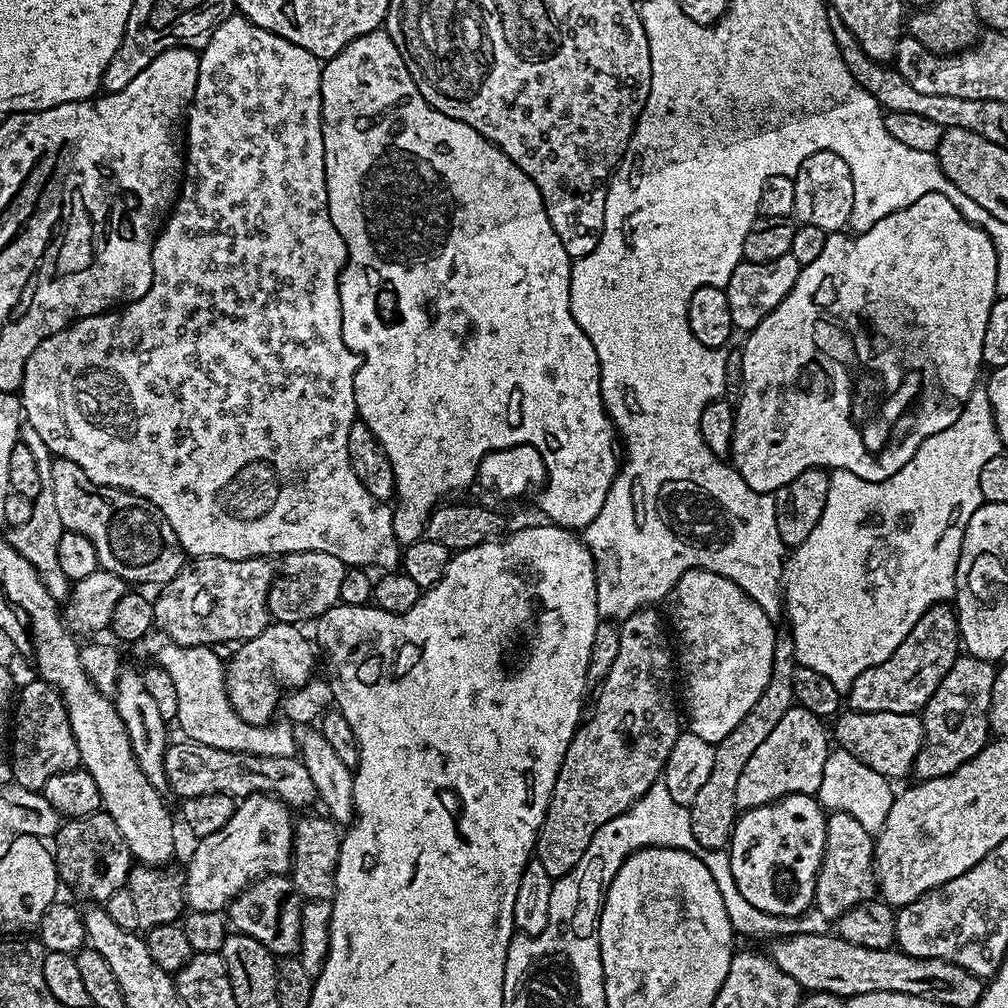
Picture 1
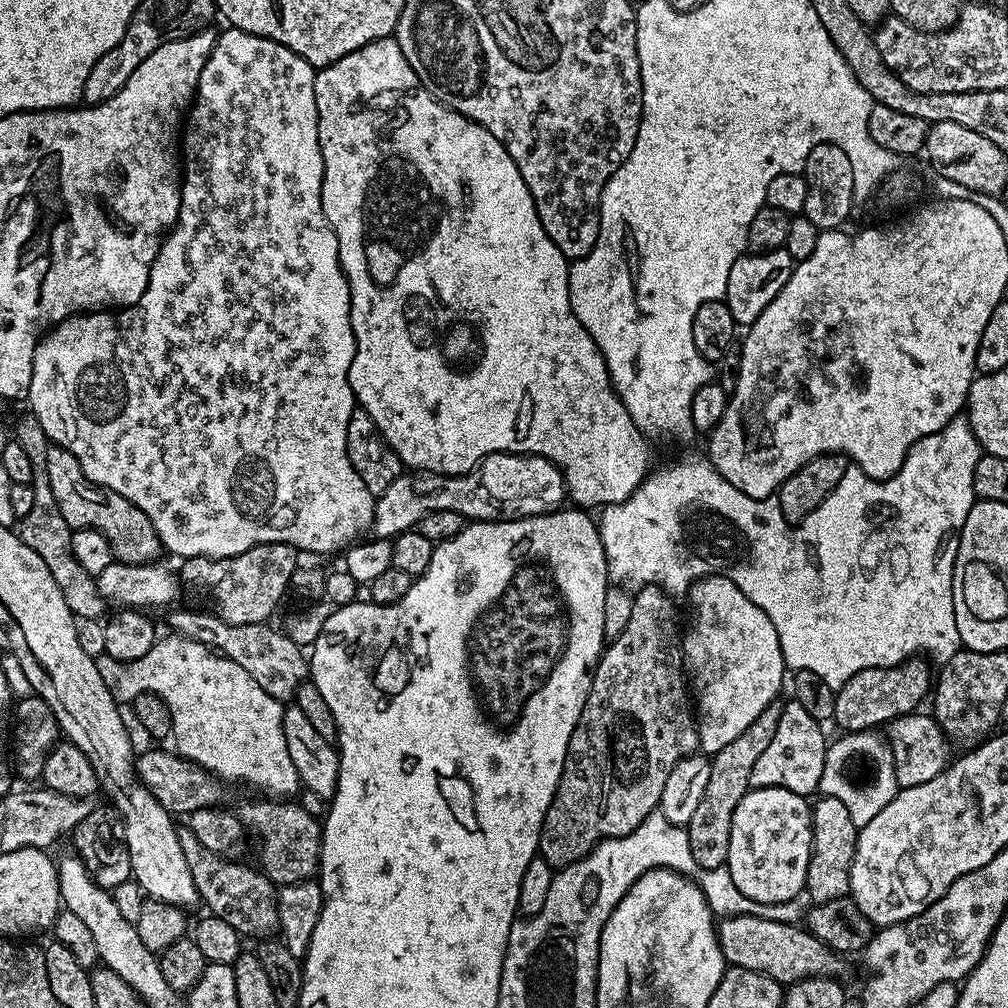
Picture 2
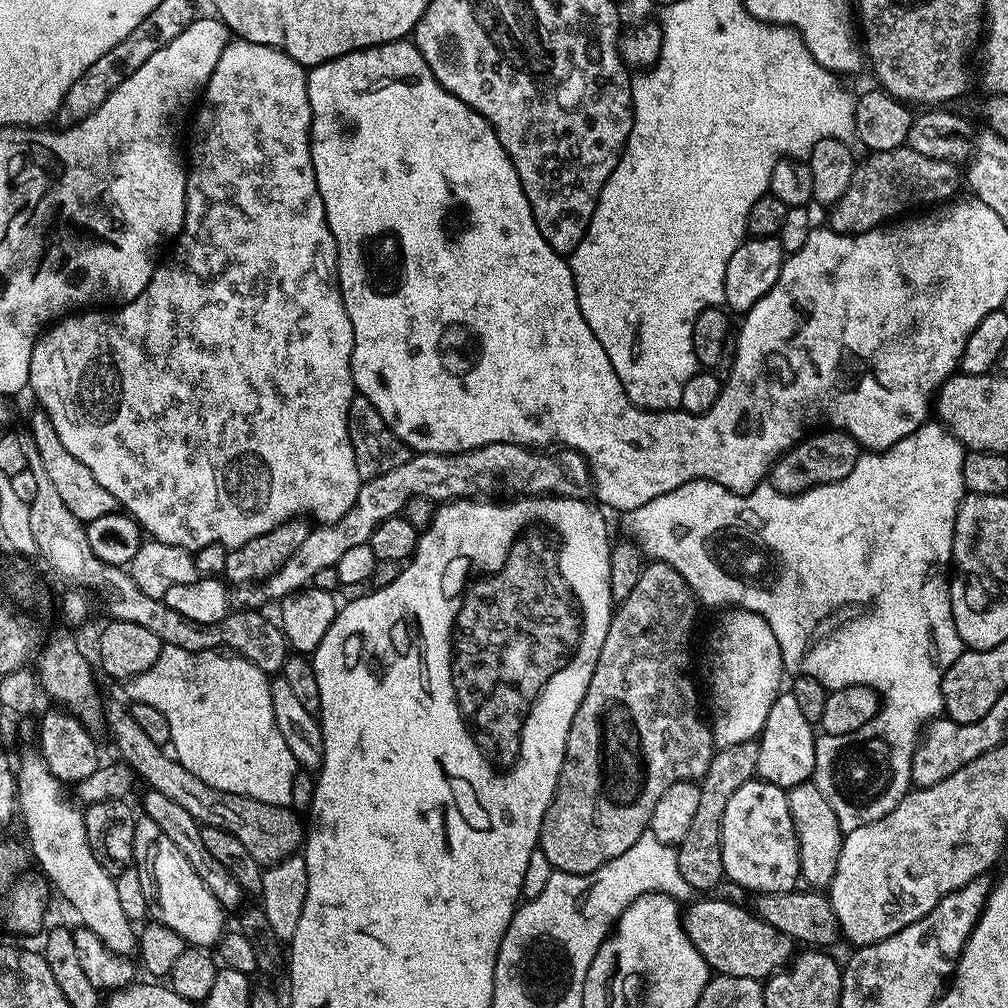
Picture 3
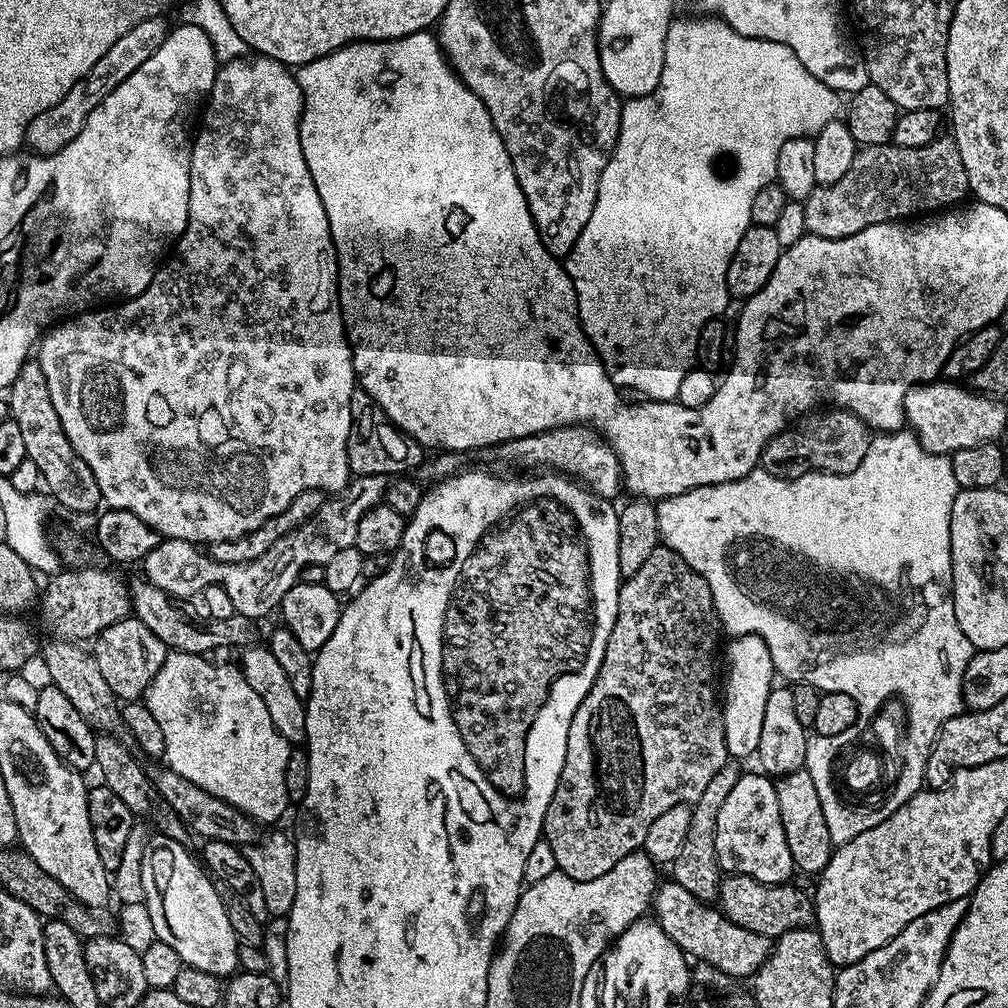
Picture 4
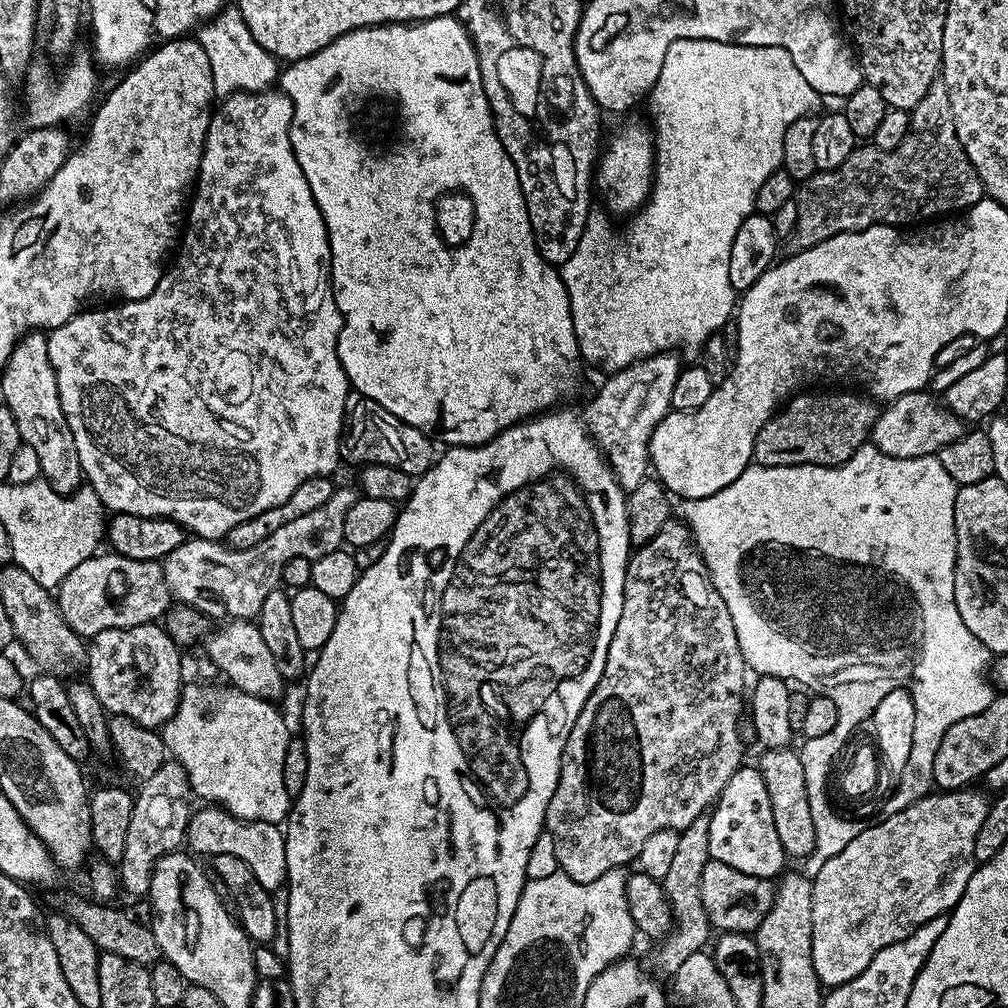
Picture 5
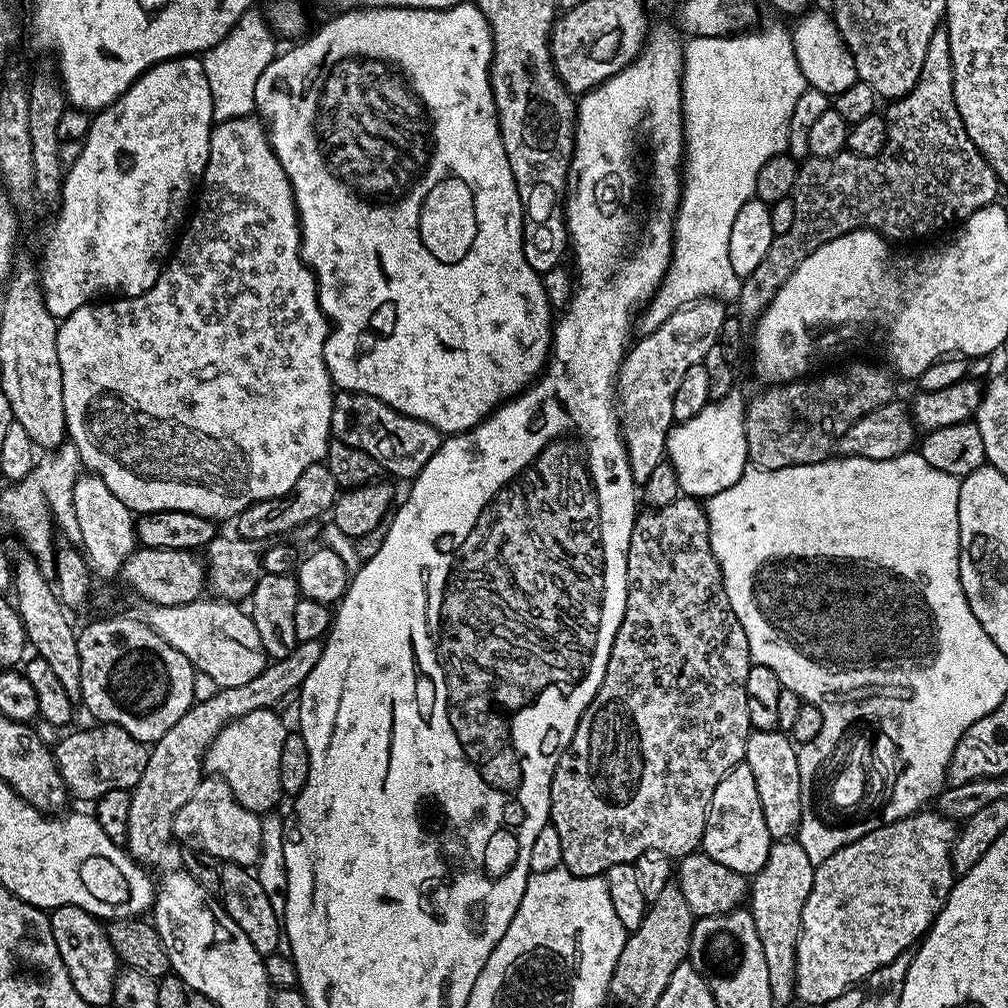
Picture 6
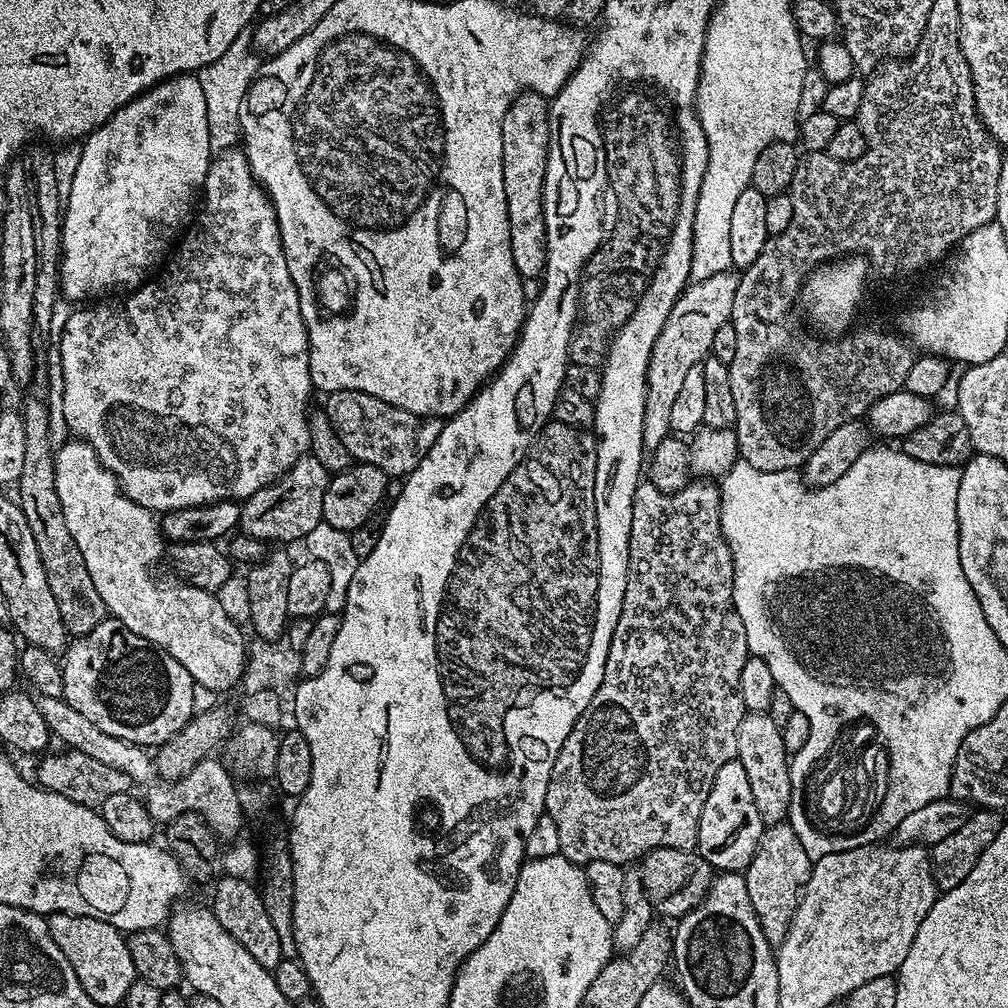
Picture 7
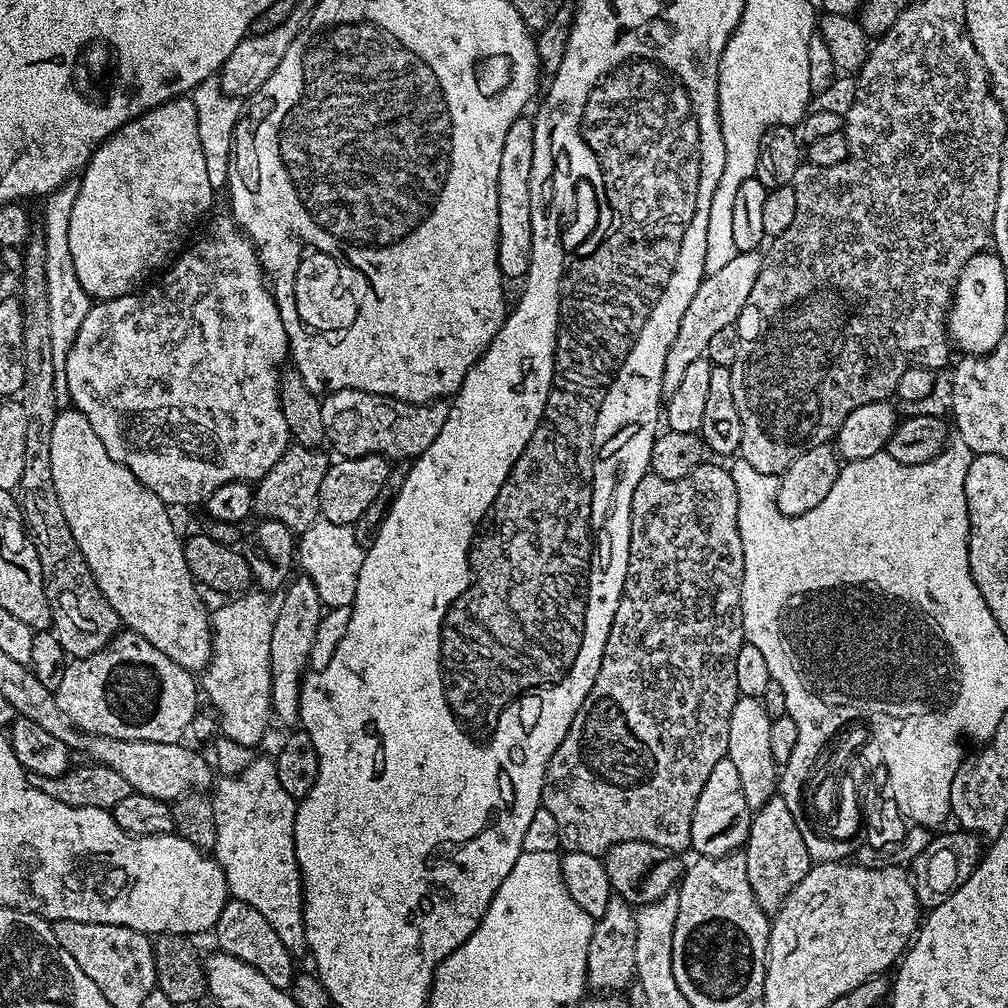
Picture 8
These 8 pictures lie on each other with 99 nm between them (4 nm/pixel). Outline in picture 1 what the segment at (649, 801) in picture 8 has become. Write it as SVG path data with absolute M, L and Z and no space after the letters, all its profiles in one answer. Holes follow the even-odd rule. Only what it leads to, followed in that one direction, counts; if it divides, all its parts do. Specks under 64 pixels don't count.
M652 606L640 608L619 625L621 641L614 666L596 692L596 705L592 713L589 716L587 713L586 719L577 728L562 758L544 821L536 832L534 853L535 859L540 860L553 878L574 870L582 854L586 854L590 838L594 838L594 834L598 834L606 822L630 810L630 806L634 806L634 802L638 802L642 794L646 794L650 786L661 779L667 759L670 758L670 750L681 734L682 708L678 703L678 668L674 663L674 644L668 641L669 629L665 617L661 613L660 617L656 610Z

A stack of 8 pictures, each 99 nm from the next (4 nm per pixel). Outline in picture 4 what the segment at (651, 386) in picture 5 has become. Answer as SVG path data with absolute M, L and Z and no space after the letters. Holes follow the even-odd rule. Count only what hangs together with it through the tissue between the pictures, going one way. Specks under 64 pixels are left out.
M588 426L555 428L517 440L497 444L494 455L508 464L517 464L520 470L551 470L561 473L601 496L603 500L615 501L622 492L624 475L618 458L608 441L599 432Z

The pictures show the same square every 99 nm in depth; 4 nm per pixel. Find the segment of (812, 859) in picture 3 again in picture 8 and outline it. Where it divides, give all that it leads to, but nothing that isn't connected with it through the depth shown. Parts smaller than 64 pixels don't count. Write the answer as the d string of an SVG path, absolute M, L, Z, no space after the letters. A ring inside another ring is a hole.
M740 696L730 714L730 734L728 735L728 755L726 759L734 762L738 779L742 782L742 794L753 810L761 808L769 798L777 795L776 771L778 765L771 753L770 728L773 717L766 714L763 699L754 696Z

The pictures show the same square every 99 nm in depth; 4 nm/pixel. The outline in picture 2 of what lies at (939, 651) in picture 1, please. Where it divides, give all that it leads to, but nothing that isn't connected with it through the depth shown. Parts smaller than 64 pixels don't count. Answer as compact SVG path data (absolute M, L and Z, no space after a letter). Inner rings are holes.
M909 658L893 668L863 668L853 672L849 680L836 688L834 724L844 728L840 730L845 733L867 732L879 729L879 724L887 725L899 716L917 711L921 707L919 704L929 699L934 688L934 668L932 672L931 666L927 659Z

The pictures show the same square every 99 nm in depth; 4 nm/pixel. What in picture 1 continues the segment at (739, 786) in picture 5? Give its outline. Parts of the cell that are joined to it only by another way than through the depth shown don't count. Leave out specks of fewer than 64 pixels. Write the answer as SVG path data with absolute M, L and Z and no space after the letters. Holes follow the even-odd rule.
M801 792L741 811L732 831L732 843L726 851L730 858L730 870L734 870L734 882L738 882L738 890L742 890L742 898L746 898L750 906L758 906L758 910L766 910L766 914L775 916L801 916L809 911L816 898L816 879L824 858L827 821L819 799Z

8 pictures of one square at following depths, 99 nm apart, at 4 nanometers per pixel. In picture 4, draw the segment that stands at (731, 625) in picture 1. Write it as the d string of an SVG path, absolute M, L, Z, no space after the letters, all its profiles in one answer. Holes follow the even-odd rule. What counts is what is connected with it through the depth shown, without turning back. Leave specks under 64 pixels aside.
M738 636L729 639L726 644L726 652L728 648L728 673L723 673L722 676L722 711L724 713L724 729L726 730L726 750L728 751L729 757L740 758L736 756L752 756L755 757L758 753L758 742L762 738L762 717L764 716L764 711L766 711L766 698L772 693L774 687L774 681L772 681L772 676L774 680L774 673L776 672L776 667L774 662L770 658L770 650L766 646L766 642L762 642L762 638L757 636Z

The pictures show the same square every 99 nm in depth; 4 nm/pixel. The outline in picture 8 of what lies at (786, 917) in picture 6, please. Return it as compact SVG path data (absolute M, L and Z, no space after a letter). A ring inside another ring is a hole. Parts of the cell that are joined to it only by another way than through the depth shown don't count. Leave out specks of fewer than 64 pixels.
M780 794L755 809L748 843L742 851L746 858L750 890L754 890L754 898L760 909L769 914L780 911L786 897L792 893L794 886L798 886L798 882L802 882L802 878L806 878L814 863L806 850L806 842L802 842L802 834L798 834L798 825L794 823L794 814L790 814L788 801Z

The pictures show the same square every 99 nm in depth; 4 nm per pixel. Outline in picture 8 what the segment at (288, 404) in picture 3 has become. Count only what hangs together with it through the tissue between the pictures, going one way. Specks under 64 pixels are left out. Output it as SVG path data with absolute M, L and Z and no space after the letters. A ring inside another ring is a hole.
M225 218L213 226L209 236L202 237L197 244L189 243L171 267L143 290L131 296L101 300L91 305L82 326L78 328L69 357L66 358L66 386L71 407L77 408L86 418L86 422L94 426L94 434L102 438L102 446L106 446L106 454L110 454L114 462L122 462L122 466L126 466L126 470L130 470L130 474L134 474L134 478L142 482L142 486L158 494L158 498L162 498L169 506L203 505L210 498L210 494L218 490L218 486L235 480L259 482L289 448L290 437L286 418L282 418L280 409L279 383L282 372L281 369L276 369L283 360L285 363L288 359L288 335L282 326L276 297L272 295L272 289L266 283L260 256L251 240L237 229L231 219Z

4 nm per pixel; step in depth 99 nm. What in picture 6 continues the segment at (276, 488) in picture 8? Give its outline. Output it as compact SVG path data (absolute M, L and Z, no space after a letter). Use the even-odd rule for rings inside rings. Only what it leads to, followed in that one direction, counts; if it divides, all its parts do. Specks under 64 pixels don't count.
M318 463L310 466L298 482L285 496L270 498L262 502L254 502L246 510L242 510L234 517L235 535L241 540L251 540L253 542L275 541L277 538L284 538L287 532L295 533L304 524L310 524L319 521L319 516L327 517L332 511L332 506L336 502L338 489L334 482L334 474L324 463Z

